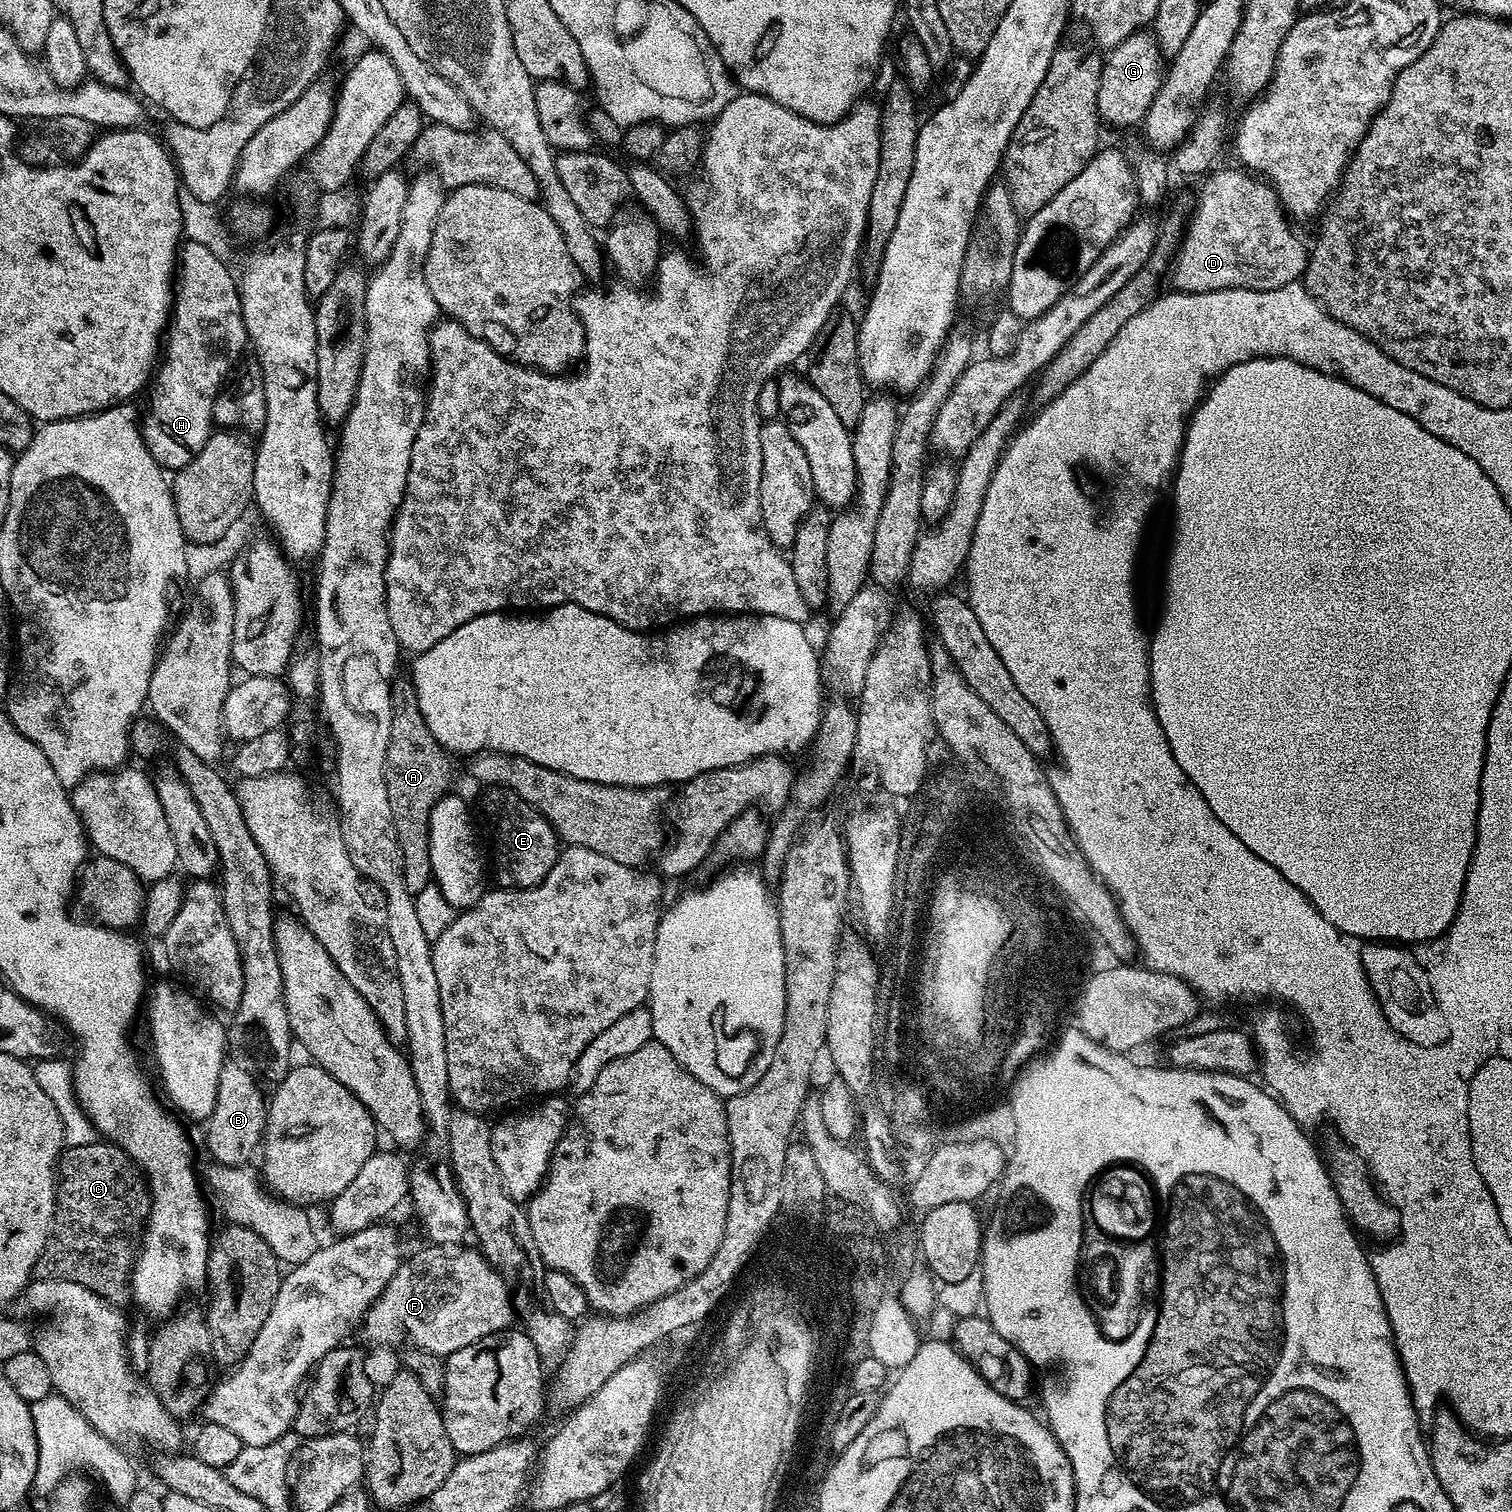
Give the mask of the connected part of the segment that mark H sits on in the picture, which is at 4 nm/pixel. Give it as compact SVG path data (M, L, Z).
M188 240L178 253L178 279L174 284L170 327L166 332L162 359L151 385L153 388L152 397L148 400L148 413L145 416L143 413L142 416L144 441L150 454L165 470L186 467L200 453L202 446L206 446L208 437L214 431L214 402L225 387L226 381L233 375L232 367L239 362L244 347L247 349L250 344L244 311L240 305L238 280L235 275L232 277L232 272L226 265L228 264L223 259L213 254L211 248L196 241Z

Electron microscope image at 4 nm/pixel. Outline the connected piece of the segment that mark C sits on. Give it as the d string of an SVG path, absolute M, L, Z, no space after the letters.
M97 1142L65 1147L60 1153L56 1182L56 1225L44 1253L38 1258L35 1275L42 1280L58 1278L62 1282L78 1282L86 1290L94 1290L103 1300L124 1306L130 1300L132 1268L140 1255L149 1207L150 1189L145 1177L119 1144Z

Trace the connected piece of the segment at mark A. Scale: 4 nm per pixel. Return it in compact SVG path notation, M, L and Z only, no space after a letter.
M397 678L392 681L392 721L390 722L390 746L386 750L386 794L390 798L392 821L396 827L396 837L400 839L400 849L404 855L404 881L408 891L415 894L421 892L432 879L430 866L430 814L434 806L449 791L448 783L452 780L453 757L436 741L434 734L430 734L430 726L426 726L426 718L422 718L422 710L418 706L416 687L411 679Z

